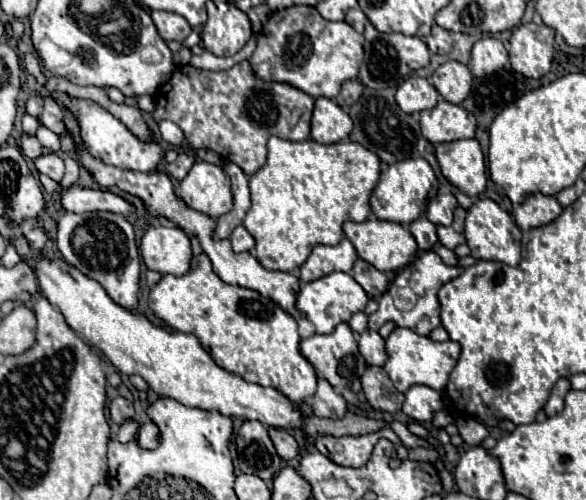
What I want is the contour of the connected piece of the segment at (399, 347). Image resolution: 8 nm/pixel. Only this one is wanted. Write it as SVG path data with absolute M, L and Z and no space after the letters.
M394 328L386 340L386 354L388 360L384 370L388 372L394 388L398 392L406 392L414 384L424 384L434 390L444 390L448 382L448 374L456 366L460 358L460 344L458 342L434 342L428 336L420 336L410 328Z

